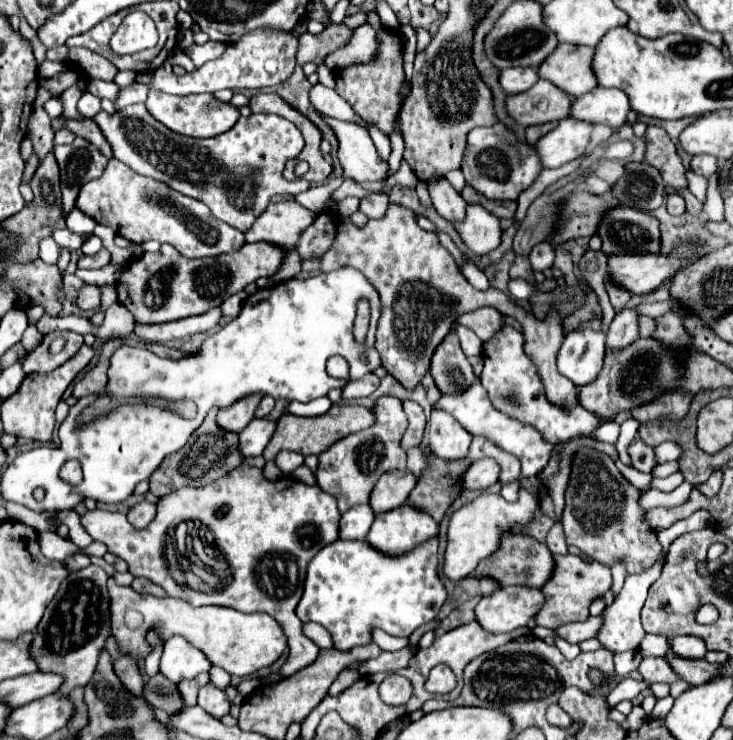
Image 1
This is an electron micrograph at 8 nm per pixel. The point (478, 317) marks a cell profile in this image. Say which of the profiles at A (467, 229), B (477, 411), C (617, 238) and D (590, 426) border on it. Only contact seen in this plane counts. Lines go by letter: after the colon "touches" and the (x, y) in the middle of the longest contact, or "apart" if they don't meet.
A: apart
B: apart
C: apart
D: touches (494, 333)

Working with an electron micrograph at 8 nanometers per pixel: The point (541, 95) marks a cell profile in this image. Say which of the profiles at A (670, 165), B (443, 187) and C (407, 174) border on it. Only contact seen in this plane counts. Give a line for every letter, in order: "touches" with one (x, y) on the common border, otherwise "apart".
A: apart
B: apart
C: apart

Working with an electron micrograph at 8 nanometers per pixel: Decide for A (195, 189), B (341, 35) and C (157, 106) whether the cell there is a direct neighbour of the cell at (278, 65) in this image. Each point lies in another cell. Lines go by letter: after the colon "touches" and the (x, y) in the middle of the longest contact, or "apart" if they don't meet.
A: touches (131, 104)
B: touches (296, 51)
C: touches (174, 94)

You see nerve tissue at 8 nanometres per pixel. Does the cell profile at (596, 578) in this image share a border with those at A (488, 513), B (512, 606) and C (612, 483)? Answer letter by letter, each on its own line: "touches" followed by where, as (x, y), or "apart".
A: apart
B: touches (543, 601)
C: touches (601, 563)

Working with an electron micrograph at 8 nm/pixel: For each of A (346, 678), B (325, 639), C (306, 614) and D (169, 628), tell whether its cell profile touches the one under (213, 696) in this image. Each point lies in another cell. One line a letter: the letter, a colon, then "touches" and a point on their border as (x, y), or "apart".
A: apart
B: apart
C: apart
D: apart

